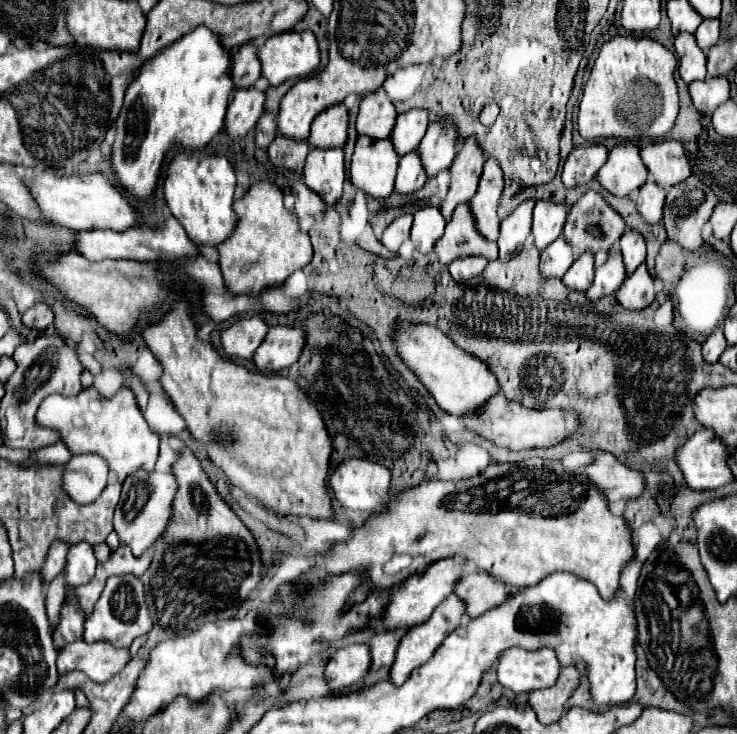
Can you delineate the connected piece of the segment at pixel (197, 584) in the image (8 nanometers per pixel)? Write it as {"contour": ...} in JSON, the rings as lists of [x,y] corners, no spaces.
{"contour":[[[185,448],[173,464],[179,480],[175,518],[157,540],[149,570],[141,576],[147,588],[147,606],[153,618],[149,642],[183,636],[205,620],[229,616],[235,606],[261,582],[261,552],[253,532],[239,520],[233,508],[221,498],[197,456]]]}

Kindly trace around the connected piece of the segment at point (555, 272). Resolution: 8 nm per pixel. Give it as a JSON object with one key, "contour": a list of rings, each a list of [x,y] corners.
{"contour":[[[563,236],[553,240],[543,252],[541,252],[541,272],[543,276],[563,276],[567,268],[573,264],[573,248],[567,244]]]}

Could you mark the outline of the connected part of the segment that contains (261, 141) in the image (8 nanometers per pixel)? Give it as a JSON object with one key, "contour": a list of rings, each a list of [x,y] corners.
{"contour":[[[265,112],[265,114],[259,118],[259,124],[257,124],[255,144],[257,144],[259,148],[267,148],[267,146],[271,144],[271,140],[275,140],[275,136],[277,136],[277,116]]]}

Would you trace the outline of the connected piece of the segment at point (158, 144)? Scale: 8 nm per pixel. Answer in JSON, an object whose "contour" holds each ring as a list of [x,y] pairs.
{"contour":[[[197,26],[193,32],[175,40],[153,60],[147,60],[125,92],[125,102],[117,118],[117,140],[113,144],[113,170],[119,176],[119,184],[131,192],[131,196],[147,200],[163,168],[163,160],[169,144],[183,144],[183,148],[203,148],[223,128],[229,96],[235,90],[231,74],[231,54],[219,40],[221,36],[207,26]]]}

